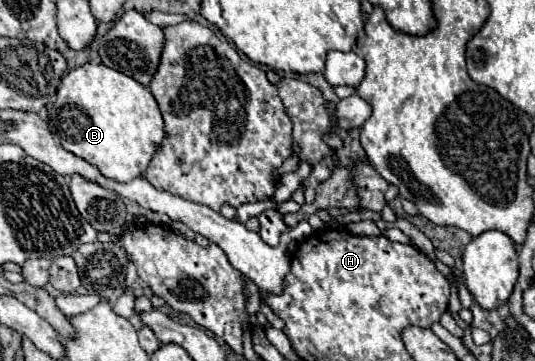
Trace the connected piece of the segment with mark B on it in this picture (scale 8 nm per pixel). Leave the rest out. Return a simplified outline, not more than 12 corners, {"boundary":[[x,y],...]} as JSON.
{"boundary":[[91,62],[65,74],[49,122],[115,182],[165,138],[151,90]]}

